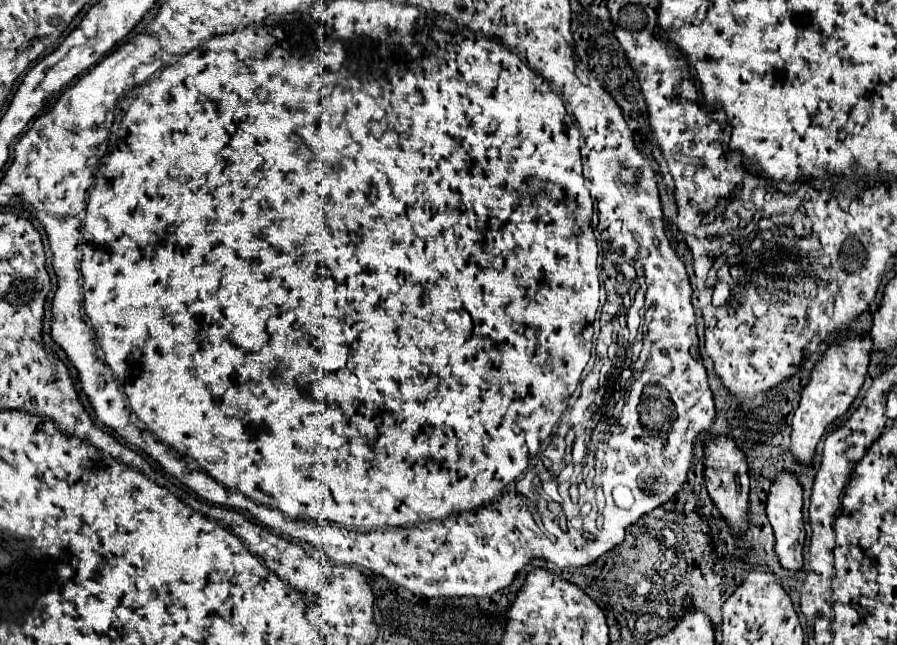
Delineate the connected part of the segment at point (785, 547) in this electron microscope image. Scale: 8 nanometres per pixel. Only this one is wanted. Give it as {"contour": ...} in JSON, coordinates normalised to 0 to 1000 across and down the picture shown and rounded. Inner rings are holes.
{"contour":[[[868,733],[864,736],[864,746],[855,764],[855,798],[857,798],[857,811],[864,823],[864,836],[866,836],[866,864],[871,870],[871,876],[882,885],[889,888],[895,876],[895,839],[897,839],[897,823],[895,823],[895,755],[889,746],[889,740],[884,733]]]}

